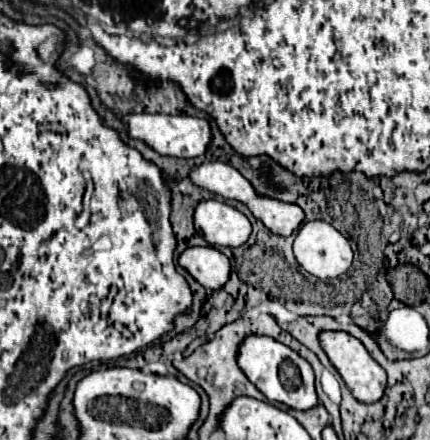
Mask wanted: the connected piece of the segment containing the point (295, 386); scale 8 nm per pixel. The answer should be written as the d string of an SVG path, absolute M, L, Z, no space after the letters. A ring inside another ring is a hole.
M251 335L241 345L237 363L245 371L247 379L269 401L277 401L277 403L283 403L283 405L287 405L291 409L299 409L299 411L309 411L309 409L317 407L319 401L317 401L317 393L315 393L315 375L313 375L313 369L311 369L311 365L305 359L301 359L287 345L283 345L283 343L279 343L279 341L271 339L271 337Z

